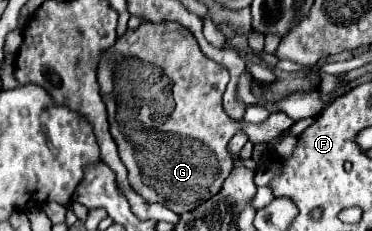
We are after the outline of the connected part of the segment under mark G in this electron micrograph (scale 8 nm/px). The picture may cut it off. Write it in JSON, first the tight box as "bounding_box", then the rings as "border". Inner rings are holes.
{"bounding_box":[97,21,293,215],"border":[[[175,21],[143,23],[137,29],[127,29],[125,35],[121,35],[115,45],[111,45],[111,49],[101,53],[97,83],[109,111],[111,135],[119,147],[119,157],[129,171],[131,187],[145,201],[163,203],[179,215],[195,209],[221,189],[223,181],[233,169],[233,159],[227,151],[227,143],[239,129],[249,135],[251,143],[269,143],[279,137],[283,129],[293,125],[293,119],[283,111],[271,113],[263,123],[257,125],[231,119],[221,105],[225,85],[229,83],[229,71],[213,59],[205,57],[193,33]],[[157,133],[175,133],[191,139],[165,139]]]}

